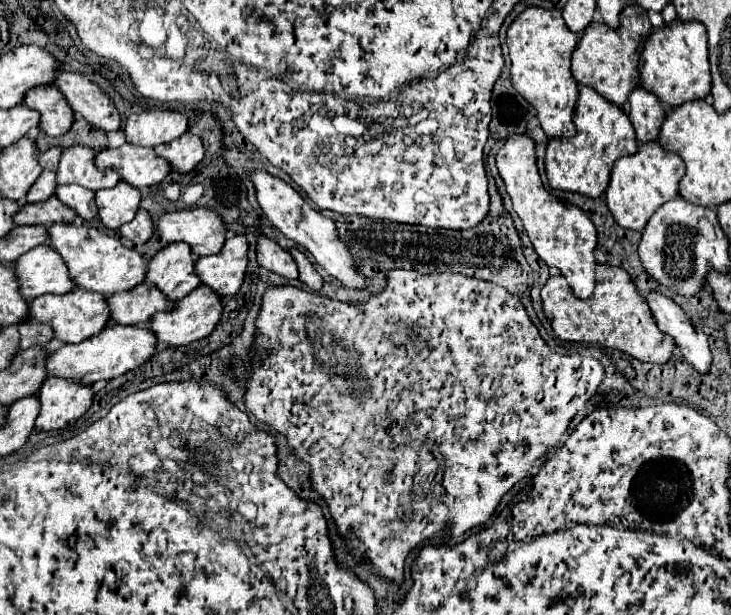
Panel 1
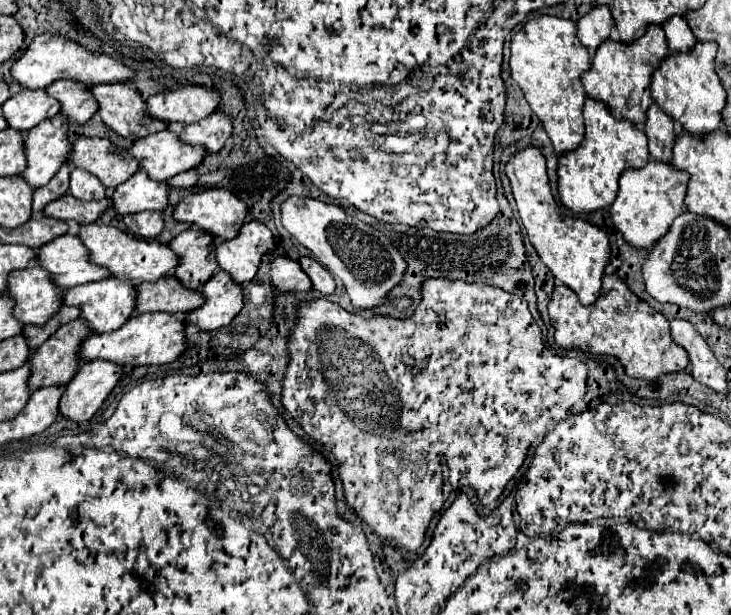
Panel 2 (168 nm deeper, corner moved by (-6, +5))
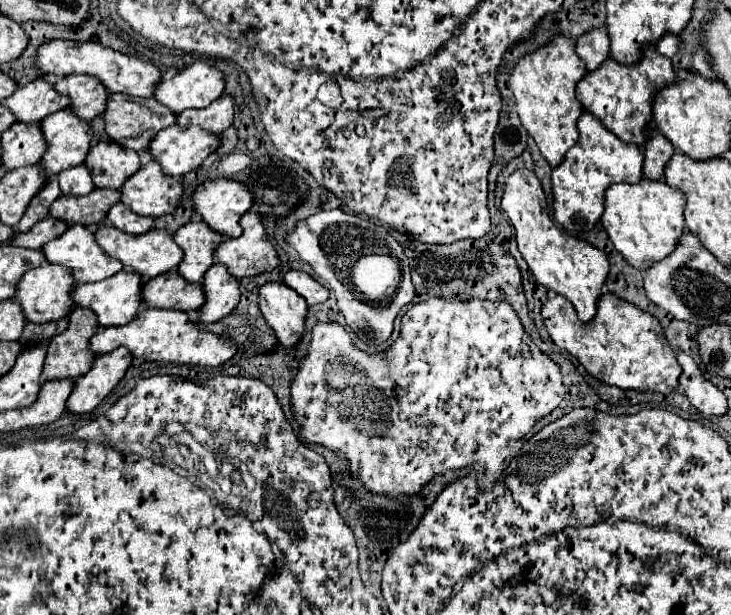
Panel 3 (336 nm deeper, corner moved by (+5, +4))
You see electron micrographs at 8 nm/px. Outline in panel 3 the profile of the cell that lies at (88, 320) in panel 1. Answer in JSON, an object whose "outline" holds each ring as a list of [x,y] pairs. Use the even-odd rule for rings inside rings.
{"outline":[[[122,269],[120,273],[116,273],[110,279],[104,279],[104,281],[98,281],[98,283],[76,285],[76,289],[72,293],[72,299],[74,299],[76,305],[92,309],[102,327],[124,325],[124,323],[130,323],[136,317],[136,313],[142,305],[142,277],[138,273]]]}

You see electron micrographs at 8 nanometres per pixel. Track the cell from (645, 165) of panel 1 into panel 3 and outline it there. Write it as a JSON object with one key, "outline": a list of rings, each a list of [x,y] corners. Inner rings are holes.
{"outline":[[[644,177],[636,185],[616,183],[606,193],[606,211],[602,215],[602,225],[628,265],[646,271],[650,269],[650,265],[662,261],[676,249],[680,235],[684,233],[684,205],[684,193],[668,187],[662,179],[648,181]]]}

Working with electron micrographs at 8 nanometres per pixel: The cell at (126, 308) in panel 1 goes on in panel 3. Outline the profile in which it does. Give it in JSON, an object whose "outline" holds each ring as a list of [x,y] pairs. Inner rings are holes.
{"outline":[[[178,271],[162,273],[142,287],[142,299],[148,307],[192,311],[200,309],[206,301],[202,283],[188,283]]]}

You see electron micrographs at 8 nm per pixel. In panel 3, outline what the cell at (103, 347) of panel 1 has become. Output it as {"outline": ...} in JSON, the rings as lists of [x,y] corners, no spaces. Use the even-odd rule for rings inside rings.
{"outline":[[[142,307],[134,321],[122,327],[100,327],[98,333],[90,339],[90,347],[96,355],[104,355],[118,347],[128,347],[134,357],[146,361],[164,361],[164,363],[184,363],[184,365],[206,365],[218,367],[230,361],[238,347],[234,341],[224,339],[222,335],[210,333],[200,325],[192,323],[184,311],[174,309],[150,309]]]}

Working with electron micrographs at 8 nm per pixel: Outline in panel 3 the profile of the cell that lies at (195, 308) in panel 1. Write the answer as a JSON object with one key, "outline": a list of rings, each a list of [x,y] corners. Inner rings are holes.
{"outline":[[[214,263],[204,275],[206,303],[202,305],[200,323],[214,323],[234,311],[240,301],[240,283],[222,263]]]}

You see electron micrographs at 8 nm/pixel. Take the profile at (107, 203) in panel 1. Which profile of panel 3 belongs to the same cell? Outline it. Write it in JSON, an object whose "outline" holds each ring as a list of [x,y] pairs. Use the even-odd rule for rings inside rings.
{"outline":[[[150,161],[140,167],[136,175],[132,175],[122,191],[122,203],[132,207],[138,215],[162,217],[174,213],[180,207],[184,189],[182,183],[166,175],[156,161]]]}

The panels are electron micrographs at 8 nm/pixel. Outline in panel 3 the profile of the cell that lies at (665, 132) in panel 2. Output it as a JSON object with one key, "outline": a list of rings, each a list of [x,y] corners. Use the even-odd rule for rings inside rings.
{"outline":[[[658,131],[650,133],[650,139],[644,145],[644,177],[658,181],[664,177],[664,167],[674,155],[672,143]]]}

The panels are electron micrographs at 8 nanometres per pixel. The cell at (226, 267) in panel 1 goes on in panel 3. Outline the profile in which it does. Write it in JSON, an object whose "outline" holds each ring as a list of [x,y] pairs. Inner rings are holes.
{"outline":[[[248,211],[240,225],[244,233],[238,239],[226,239],[214,253],[214,261],[220,261],[236,277],[254,277],[264,271],[272,271],[280,265],[280,257],[268,241],[262,215]]]}

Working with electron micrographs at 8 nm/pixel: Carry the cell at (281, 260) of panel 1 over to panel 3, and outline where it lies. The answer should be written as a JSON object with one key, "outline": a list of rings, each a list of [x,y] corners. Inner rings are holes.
{"outline":[[[266,283],[260,289],[260,311],[282,347],[294,347],[304,335],[308,305],[284,283]]]}

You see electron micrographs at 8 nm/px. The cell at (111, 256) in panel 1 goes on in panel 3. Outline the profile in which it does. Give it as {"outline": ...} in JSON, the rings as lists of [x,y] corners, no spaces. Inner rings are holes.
{"outline":[[[102,225],[96,231],[96,241],[110,257],[118,259],[126,269],[132,269],[138,275],[142,275],[144,281],[148,281],[160,273],[168,273],[172,269],[178,269],[178,265],[184,257],[182,249],[174,243],[174,237],[166,229],[150,229],[148,233],[142,233],[142,235],[128,235],[116,227]]]}

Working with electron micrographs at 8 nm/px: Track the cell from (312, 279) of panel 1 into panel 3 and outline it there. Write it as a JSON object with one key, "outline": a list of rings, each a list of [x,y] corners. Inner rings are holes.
{"outline":[[[294,269],[288,271],[284,275],[284,283],[290,289],[294,289],[300,297],[304,297],[306,303],[308,303],[308,307],[318,305],[318,303],[324,303],[328,299],[328,295],[330,295],[324,285],[320,285],[314,277],[310,277],[304,271],[294,271]]]}

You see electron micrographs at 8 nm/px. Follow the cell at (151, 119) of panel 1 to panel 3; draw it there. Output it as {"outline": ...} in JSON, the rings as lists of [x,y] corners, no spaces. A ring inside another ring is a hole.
{"outline":[[[196,61],[174,75],[170,81],[162,81],[156,91],[156,99],[174,113],[184,109],[208,107],[224,91],[224,75],[216,67]]]}

